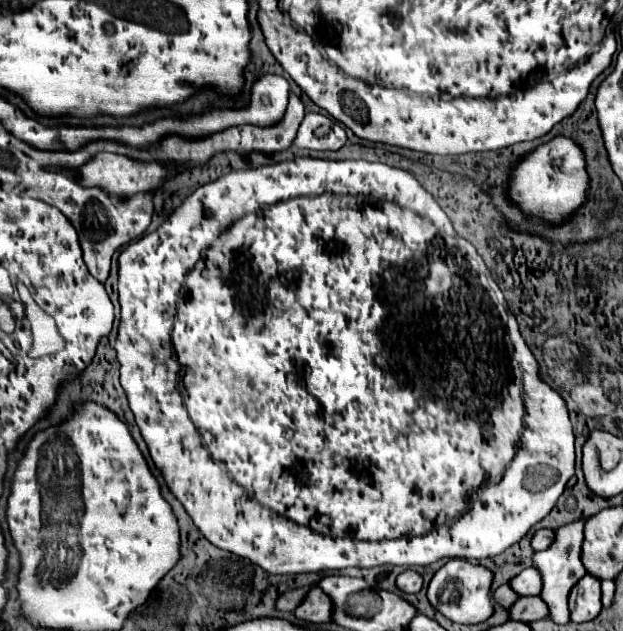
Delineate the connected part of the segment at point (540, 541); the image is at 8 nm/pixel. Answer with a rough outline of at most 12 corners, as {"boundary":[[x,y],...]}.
{"boundary":[[540,529],[532,537],[532,549],[544,551],[552,543],[554,531]]}

